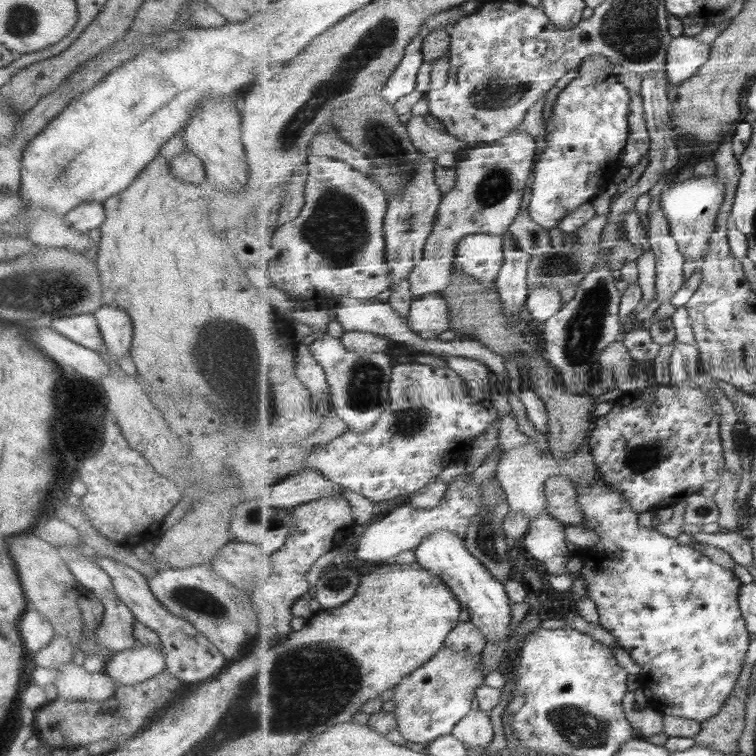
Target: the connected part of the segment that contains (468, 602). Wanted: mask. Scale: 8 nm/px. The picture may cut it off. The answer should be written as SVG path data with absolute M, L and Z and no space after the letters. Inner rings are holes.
M439 530L423 541L414 552L417 562L423 568L447 582L463 610L469 614L470 622L486 636L489 645L507 642L513 622L513 604L505 592L505 586L495 579L490 569L466 547L465 539L454 532Z

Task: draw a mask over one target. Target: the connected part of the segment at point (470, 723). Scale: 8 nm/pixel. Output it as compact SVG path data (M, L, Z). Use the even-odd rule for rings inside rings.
M478 707L459 722L452 734L462 740L470 750L483 750L495 736L489 712Z

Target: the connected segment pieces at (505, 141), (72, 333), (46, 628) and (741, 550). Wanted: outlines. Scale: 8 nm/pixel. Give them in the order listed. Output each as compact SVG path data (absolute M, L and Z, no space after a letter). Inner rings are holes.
M520 128L495 143L478 144L476 148L465 150L462 160L456 162L457 185L442 198L434 231L424 249L424 258L408 276L412 299L449 291L452 262L462 239L479 233L504 236L509 232L521 211L523 194L530 189L527 178L534 168L533 158L537 154L534 138Z
M92 313L61 317L50 322L51 329L85 348L106 352Z
M35 610L25 611L17 623L18 634L25 650L37 653L56 635L51 624Z
M700 530L690 535L693 541L702 544L711 544L711 546L715 546L715 548L721 548L723 551L730 553L730 555L734 557L734 560L745 568L747 568L751 562L755 563L752 541L746 534L725 532L723 530L711 534Z

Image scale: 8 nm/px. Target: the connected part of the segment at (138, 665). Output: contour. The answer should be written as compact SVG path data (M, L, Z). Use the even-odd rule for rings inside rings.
M138 641L131 650L117 651L104 665L103 672L114 682L135 684L151 678L164 669L164 656L153 646L143 646Z

